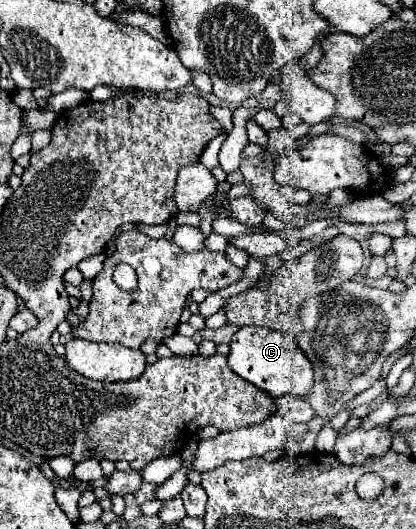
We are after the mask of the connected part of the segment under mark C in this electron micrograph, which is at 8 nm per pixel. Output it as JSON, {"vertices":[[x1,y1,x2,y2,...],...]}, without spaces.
{"vertices":[[241,327,231,339,229,369,239,377,251,381,255,387,269,393,273,399,279,395,295,393,299,397,307,395,313,389,313,367,295,343,291,333,275,331,269,327]]}

